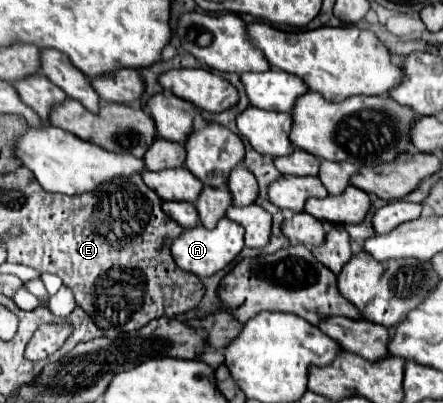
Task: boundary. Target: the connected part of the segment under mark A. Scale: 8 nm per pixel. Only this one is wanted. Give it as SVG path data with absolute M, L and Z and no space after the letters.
M222 218L214 230L206 230L204 226L196 226L192 230L184 230L178 240L172 244L172 256L178 268L196 274L198 278L208 278L228 266L244 248L244 228L228 218Z

